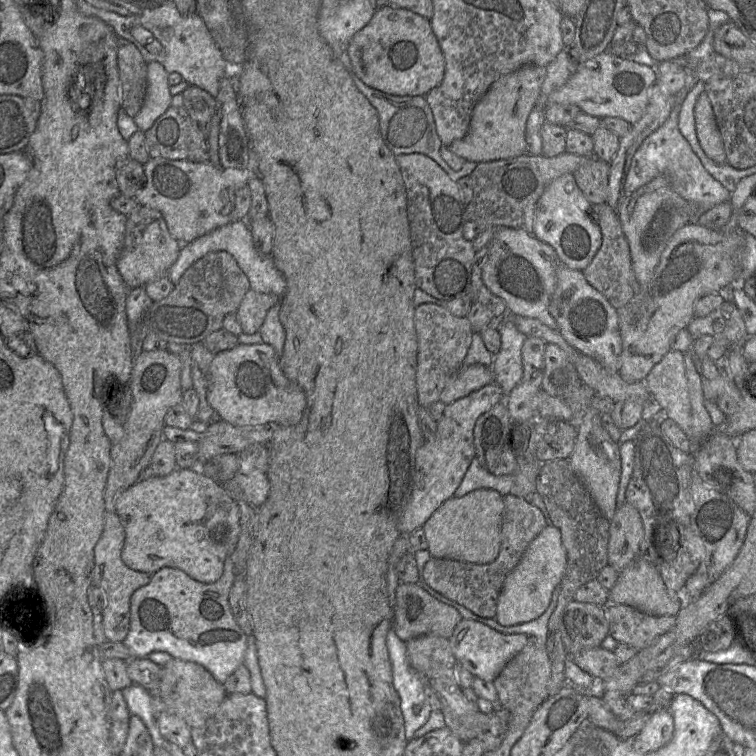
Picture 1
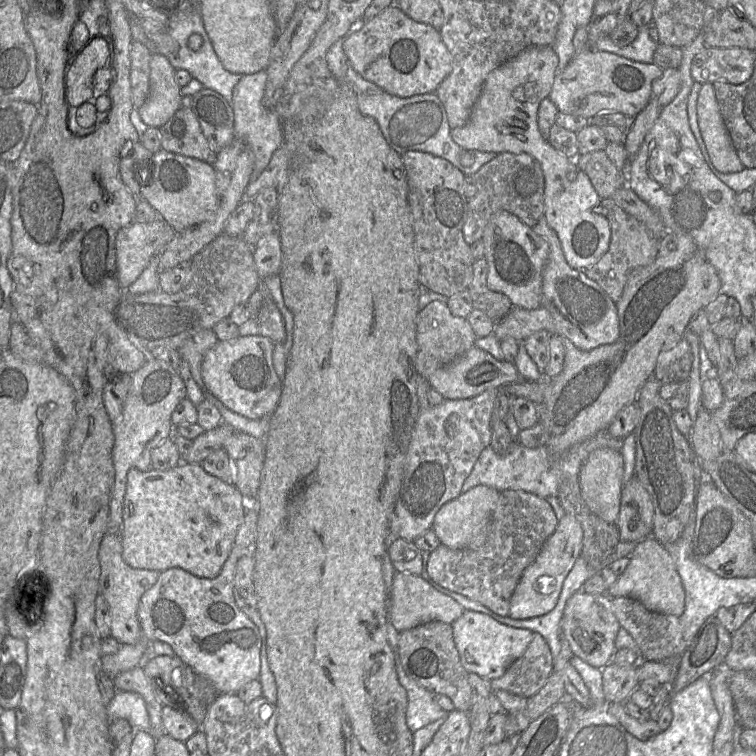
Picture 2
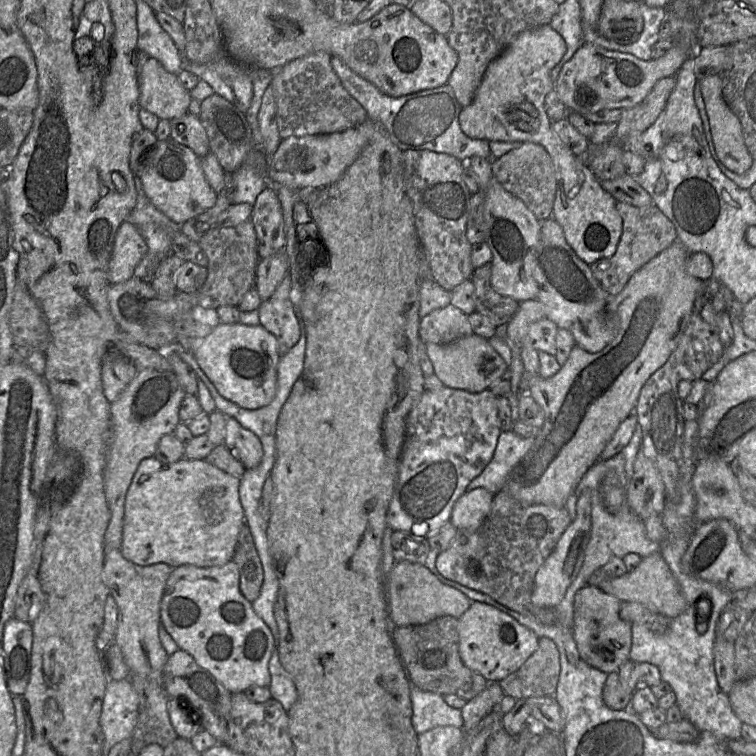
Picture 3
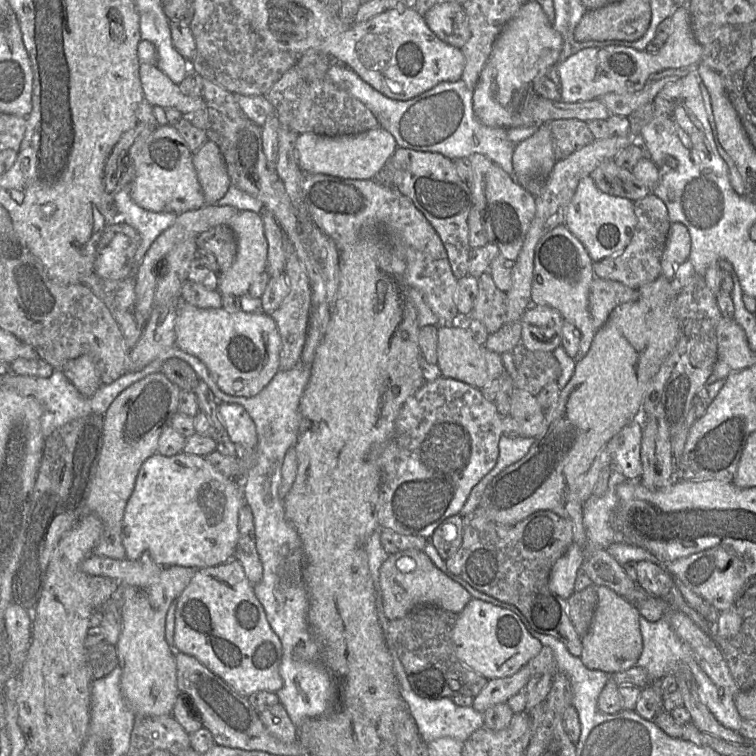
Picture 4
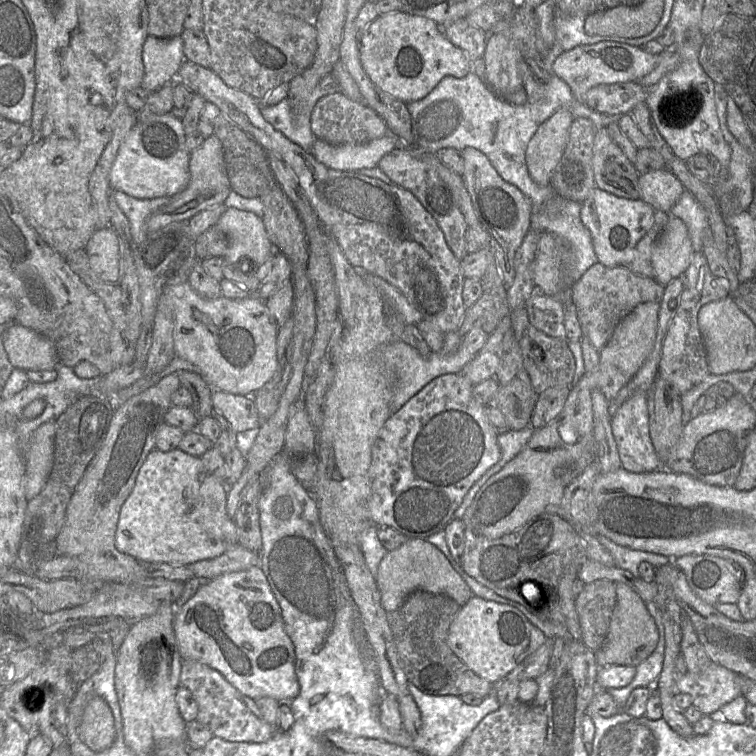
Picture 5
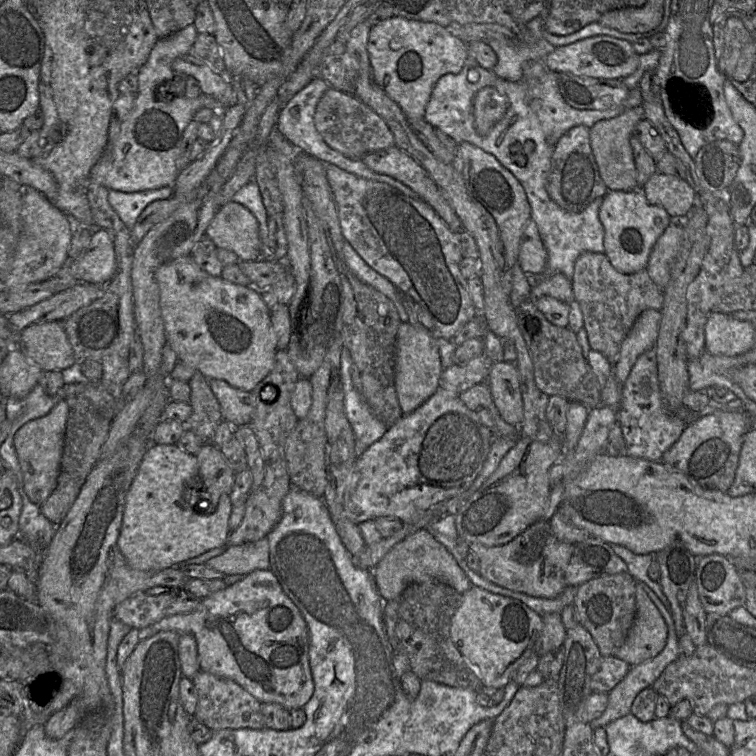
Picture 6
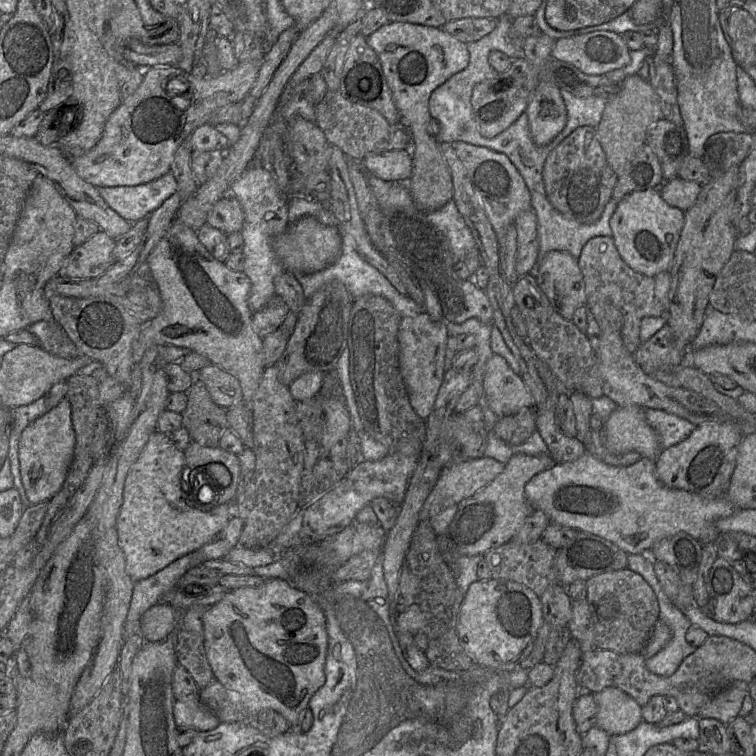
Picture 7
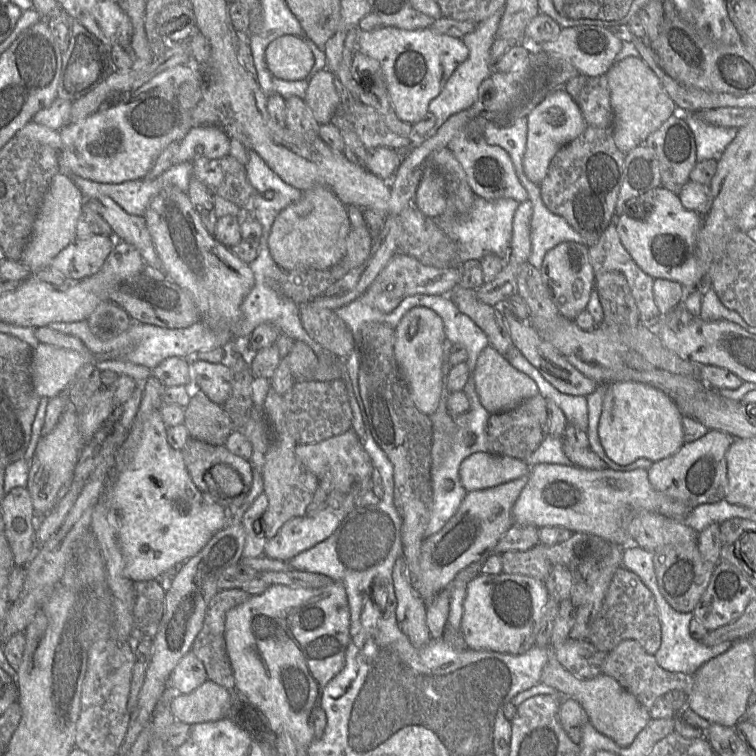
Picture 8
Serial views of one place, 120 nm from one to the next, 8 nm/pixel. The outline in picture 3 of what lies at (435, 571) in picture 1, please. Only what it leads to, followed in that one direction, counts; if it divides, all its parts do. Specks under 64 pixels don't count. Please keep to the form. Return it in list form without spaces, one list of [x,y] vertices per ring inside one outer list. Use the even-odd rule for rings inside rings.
[[[500,491],[494,495],[492,507],[485,521],[475,530],[458,530],[448,549],[440,552],[436,569],[443,577],[463,586],[489,595],[498,603],[544,625],[558,622],[556,607],[537,607],[531,601],[535,576],[546,558],[551,554],[563,532],[571,523],[568,511],[544,504],[524,505]]]

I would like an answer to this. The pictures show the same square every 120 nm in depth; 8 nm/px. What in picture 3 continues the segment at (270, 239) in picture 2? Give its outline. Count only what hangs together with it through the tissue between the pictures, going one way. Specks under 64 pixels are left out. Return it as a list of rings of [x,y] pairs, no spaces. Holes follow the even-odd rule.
[[[284,251],[259,258],[256,265],[255,289],[260,298],[270,298],[288,272],[288,257]]]

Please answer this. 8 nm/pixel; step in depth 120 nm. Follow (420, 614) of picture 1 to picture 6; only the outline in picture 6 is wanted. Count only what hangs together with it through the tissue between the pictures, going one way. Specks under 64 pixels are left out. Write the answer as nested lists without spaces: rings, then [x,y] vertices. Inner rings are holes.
[[[427,528],[413,532],[396,544],[373,569],[380,595],[385,601],[397,598],[412,583],[440,581],[464,594],[472,583],[453,555]]]

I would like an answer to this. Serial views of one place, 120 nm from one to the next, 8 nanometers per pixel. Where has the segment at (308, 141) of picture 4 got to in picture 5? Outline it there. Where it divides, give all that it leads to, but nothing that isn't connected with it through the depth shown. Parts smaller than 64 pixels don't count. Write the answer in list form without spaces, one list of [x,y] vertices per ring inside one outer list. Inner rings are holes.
[[[388,133],[381,138],[359,145],[334,145],[316,139],[311,153],[317,161],[329,168],[357,172],[361,169],[377,167],[382,157],[398,146],[398,139]]]

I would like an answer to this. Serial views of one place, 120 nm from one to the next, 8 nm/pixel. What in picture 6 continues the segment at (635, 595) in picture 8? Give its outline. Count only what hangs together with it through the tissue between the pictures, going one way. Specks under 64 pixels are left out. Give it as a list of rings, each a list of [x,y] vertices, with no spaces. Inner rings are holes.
[[[628,573],[591,579],[578,586],[573,602],[578,624],[593,637],[600,654],[610,656],[623,645],[636,614],[636,581]]]

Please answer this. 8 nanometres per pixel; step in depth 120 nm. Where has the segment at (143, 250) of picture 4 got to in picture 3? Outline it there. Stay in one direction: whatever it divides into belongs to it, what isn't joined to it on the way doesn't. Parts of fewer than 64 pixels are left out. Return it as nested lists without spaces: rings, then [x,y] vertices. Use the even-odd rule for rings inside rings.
[[[139,175],[134,177],[137,204],[127,221],[134,224],[146,241],[148,251],[134,270],[134,277],[150,280],[160,262],[171,253],[170,235],[180,226],[171,221],[147,199]]]

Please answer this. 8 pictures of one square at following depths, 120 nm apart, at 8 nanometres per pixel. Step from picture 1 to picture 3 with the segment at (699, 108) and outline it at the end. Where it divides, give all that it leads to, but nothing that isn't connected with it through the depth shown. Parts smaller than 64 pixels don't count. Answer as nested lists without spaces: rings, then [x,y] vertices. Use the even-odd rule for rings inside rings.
[[[716,74],[705,76],[700,80],[700,89],[705,103],[716,156],[732,172],[736,174],[745,173],[752,166],[754,160],[745,145],[739,119],[723,98],[721,76]]]

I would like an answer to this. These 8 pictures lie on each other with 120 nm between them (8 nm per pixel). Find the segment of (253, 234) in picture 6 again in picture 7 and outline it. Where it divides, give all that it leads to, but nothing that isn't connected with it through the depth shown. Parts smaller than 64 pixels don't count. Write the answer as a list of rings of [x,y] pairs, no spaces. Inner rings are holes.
[[[225,196],[210,210],[207,223],[226,235],[241,232],[244,226],[243,208],[236,198]]]

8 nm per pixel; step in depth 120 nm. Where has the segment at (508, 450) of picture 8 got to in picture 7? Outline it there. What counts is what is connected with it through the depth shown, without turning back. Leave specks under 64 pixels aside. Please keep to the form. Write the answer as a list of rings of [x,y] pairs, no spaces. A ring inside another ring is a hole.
[[[536,407],[522,408],[515,414],[499,417],[494,431],[504,442],[519,445],[536,431],[536,418]]]

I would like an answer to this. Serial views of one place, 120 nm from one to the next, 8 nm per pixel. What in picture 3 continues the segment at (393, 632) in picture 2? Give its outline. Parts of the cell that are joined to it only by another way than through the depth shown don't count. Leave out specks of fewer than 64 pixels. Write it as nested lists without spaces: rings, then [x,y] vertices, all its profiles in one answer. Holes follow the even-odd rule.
[[[402,660],[401,666],[410,688],[412,724],[418,735],[439,726],[455,726],[462,729],[464,722],[461,709],[449,706],[442,695],[419,689],[413,683]]]

